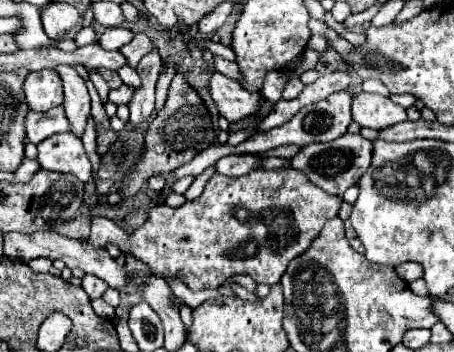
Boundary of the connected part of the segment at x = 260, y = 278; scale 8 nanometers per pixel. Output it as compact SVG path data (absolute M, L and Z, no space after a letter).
M288 165L274 171L250 171L242 177L214 173L198 199L186 201L178 209L152 207L146 223L132 235L126 235L108 217L92 217L88 241L96 247L114 243L144 261L154 275L178 277L192 291L218 289L236 273L250 275L256 283L274 285L288 263L310 247L324 223L338 215L340 205L340 197L324 193L304 173Z

